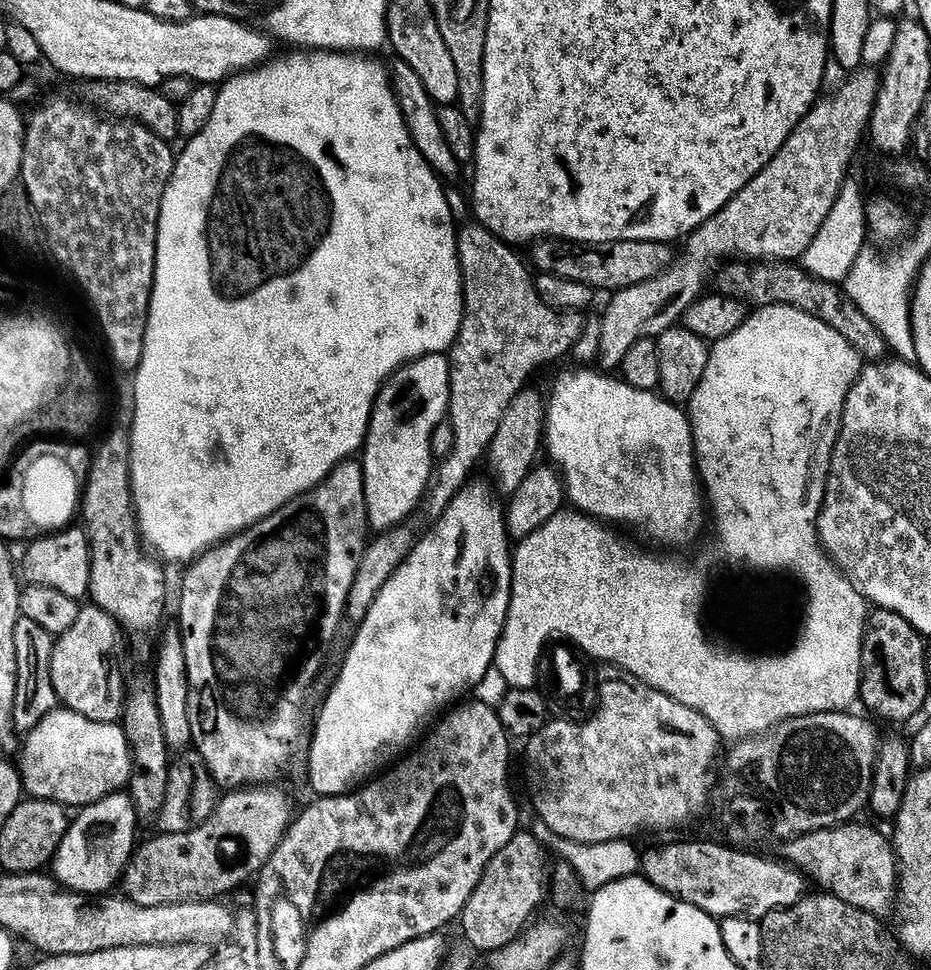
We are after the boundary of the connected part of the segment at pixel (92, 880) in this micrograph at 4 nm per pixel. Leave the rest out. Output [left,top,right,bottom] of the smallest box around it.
[54,820,137,893]

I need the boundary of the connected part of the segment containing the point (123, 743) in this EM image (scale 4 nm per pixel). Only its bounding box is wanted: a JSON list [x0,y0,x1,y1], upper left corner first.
[18,708,133,800]

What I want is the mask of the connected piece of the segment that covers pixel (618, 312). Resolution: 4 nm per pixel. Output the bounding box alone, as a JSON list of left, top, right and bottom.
[600,260,704,370]

